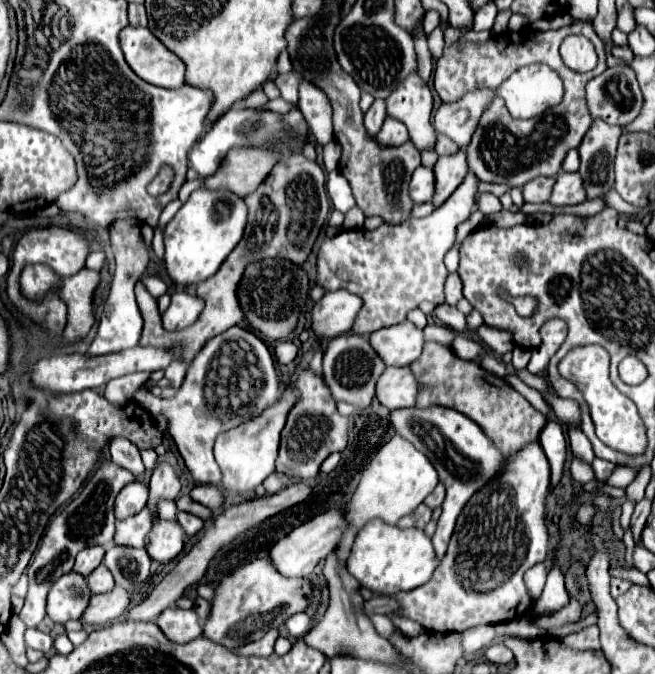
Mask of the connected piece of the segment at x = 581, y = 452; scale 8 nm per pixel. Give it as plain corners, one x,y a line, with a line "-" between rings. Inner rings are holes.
580,426
570,428
570,430
568,430
568,438
570,438
572,454
574,454
578,460
584,460
586,464
592,464
592,460
594,460
594,452
592,452
592,448
590,448
588,438
582,434

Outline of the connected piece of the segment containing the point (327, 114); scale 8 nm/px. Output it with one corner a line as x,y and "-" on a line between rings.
302,82
298,108
306,118
310,136
317,143
324,146
334,140
332,108
324,92
320,92
320,88
316,88
314,84

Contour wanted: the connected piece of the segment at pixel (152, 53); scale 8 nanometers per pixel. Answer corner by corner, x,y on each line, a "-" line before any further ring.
126,26
120,32
120,46
126,62
142,80
164,88
184,86
184,62
148,28

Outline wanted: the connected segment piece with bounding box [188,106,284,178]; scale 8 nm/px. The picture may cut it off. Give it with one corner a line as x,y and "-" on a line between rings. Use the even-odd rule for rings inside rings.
234,106
224,116
220,116
210,126
210,130
192,146
190,156
188,156
190,158
190,168
194,168
200,174
200,178
212,176
230,148
234,148
234,146
270,144
270,142
274,142
278,138
284,138
278,114
268,112
268,110
242,110
240,106

